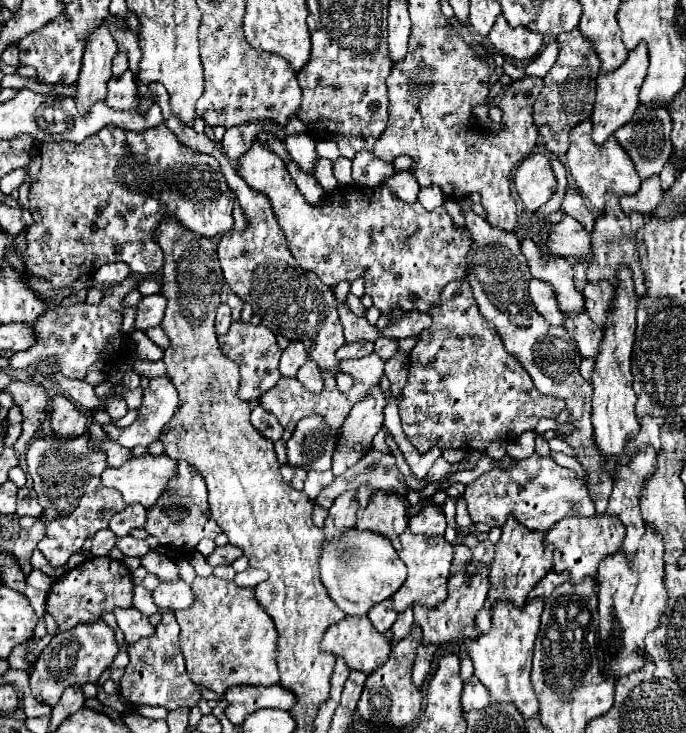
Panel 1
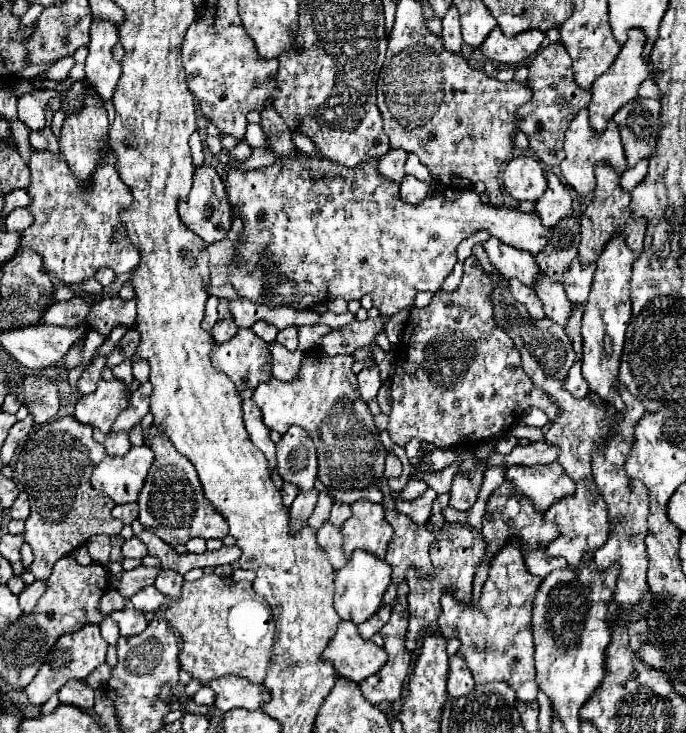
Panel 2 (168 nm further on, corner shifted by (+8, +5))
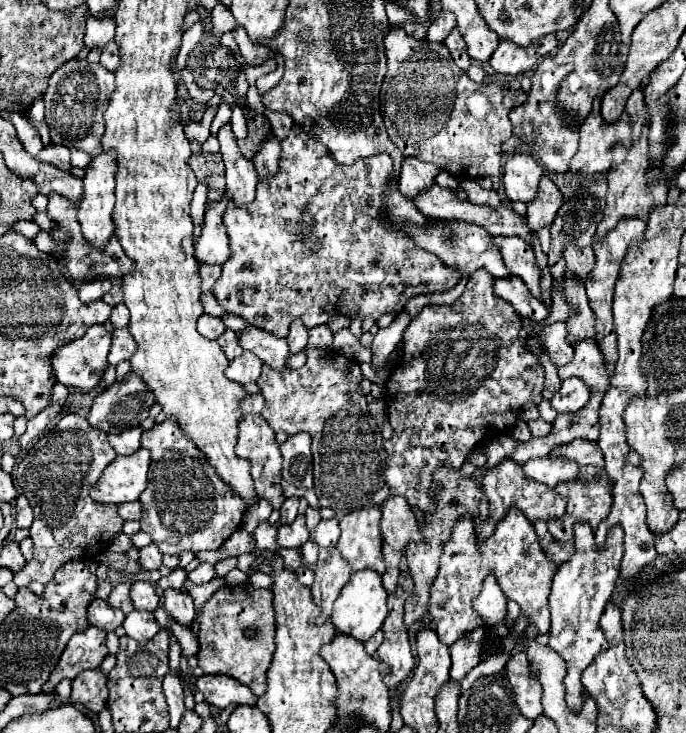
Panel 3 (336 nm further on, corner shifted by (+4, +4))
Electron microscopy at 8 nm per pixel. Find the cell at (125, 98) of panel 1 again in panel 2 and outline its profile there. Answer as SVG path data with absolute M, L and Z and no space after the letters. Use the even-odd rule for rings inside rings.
M92 22L86 58L86 80L96 88L104 102L112 98L122 72L120 64L112 58L112 46L116 42L118 30L114 30L110 22Z

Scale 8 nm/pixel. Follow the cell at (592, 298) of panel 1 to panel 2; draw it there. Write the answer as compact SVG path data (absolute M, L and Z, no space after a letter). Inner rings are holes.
M578 258L570 264L570 268L566 272L566 280L564 280L564 290L566 290L566 296L570 298L570 302L580 304L580 306L586 304L586 298L588 298L590 286L592 286L592 278L594 278L594 270L596 270L596 264L582 268Z

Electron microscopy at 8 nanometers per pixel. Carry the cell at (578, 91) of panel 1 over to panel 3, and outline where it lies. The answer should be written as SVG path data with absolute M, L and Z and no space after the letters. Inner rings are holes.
M546 57L534 71L532 75L532 89L528 93L526 103L522 103L520 107L516 107L514 111L510 111L510 121L512 121L512 131L518 139L522 139L522 143L530 145L534 149L534 153L538 155L538 161L556 173L566 173L566 169L570 167L570 159L574 157L576 149L578 149L578 131L576 129L568 129L562 125L562 117L558 113L556 107L556 91L560 81L566 77L566 73L570 73L572 67L560 67L554 63L552 57Z

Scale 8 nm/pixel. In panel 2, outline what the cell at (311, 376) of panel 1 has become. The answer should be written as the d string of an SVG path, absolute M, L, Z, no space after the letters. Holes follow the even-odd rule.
M270 344L270 352L272 352L272 374L278 380L290 382L292 378L298 378L298 370L304 358L302 350L290 352L278 344Z

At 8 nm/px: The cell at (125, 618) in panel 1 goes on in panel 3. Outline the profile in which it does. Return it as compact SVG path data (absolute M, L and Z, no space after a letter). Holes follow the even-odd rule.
M132 611L124 619L124 629L126 629L126 635L136 639L136 641L150 641L158 633L160 625L156 623L154 613L150 613L150 611Z

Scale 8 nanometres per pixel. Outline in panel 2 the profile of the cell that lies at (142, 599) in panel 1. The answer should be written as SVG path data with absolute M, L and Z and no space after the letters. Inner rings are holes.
M114 588L106 590L106 594L100 600L100 610L102 610L104 616L110 614L112 610L122 610L124 606L126 606L126 598L118 590L114 590Z

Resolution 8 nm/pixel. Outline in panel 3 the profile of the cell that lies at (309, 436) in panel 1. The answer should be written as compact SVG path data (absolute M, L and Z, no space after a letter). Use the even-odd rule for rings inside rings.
M296 433L288 437L286 443L280 445L284 465L282 465L282 477L294 485L294 487L304 487L310 489L314 479L312 479L312 453L310 453L310 435Z

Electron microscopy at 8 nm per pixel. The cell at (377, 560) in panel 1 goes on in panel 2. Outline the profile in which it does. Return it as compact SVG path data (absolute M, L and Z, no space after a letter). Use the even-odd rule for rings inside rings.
M354 550L346 566L336 570L334 576L334 608L340 618L354 624L366 622L382 606L382 596L390 584L390 578L392 570L386 560L378 560L374 558L374 554L366 554L366 550Z

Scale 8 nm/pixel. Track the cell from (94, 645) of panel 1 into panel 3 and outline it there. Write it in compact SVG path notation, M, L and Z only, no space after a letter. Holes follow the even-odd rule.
M88 627L86 631L70 639L70 643L66 645L66 651L62 653L56 669L50 673L50 679L46 681L42 691L52 693L64 677L74 679L78 673L86 669L98 669L106 655L108 655L106 631L98 627Z

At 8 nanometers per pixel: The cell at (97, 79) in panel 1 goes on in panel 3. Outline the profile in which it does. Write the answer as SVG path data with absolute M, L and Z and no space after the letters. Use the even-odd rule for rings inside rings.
M114 151L102 153L92 159L92 165L86 169L84 175L84 197L80 201L78 209L78 223L82 227L82 235L88 243L94 243L94 247L106 247L110 241L110 235L114 233L114 221L112 221L112 209L114 209L114 173L116 173L116 155Z

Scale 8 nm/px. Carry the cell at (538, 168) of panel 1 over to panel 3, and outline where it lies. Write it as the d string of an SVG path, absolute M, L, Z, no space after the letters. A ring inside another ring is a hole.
M526 153L512 155L506 161L504 173L502 173L506 197L510 201L530 203L536 197L538 181L542 175L544 175L544 171L532 155L526 155Z

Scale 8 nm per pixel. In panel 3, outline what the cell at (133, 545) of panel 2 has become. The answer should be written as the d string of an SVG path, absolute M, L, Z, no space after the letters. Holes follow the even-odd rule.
M148 545L144 549L140 549L140 563L146 571L154 571L162 567L162 553L158 551L158 547Z

